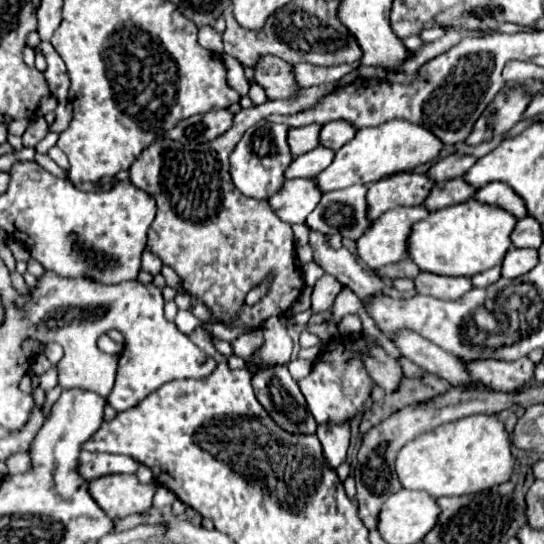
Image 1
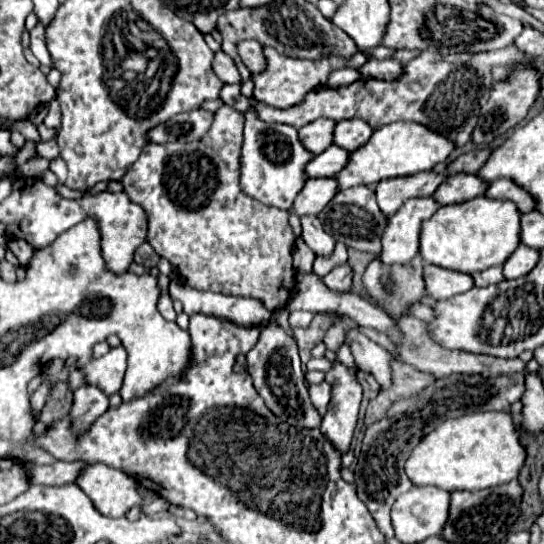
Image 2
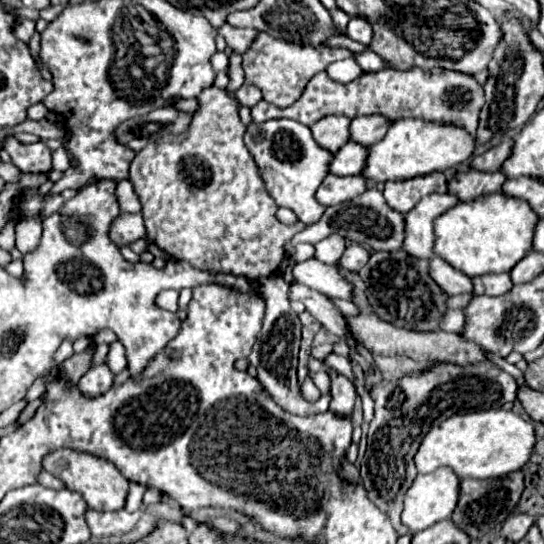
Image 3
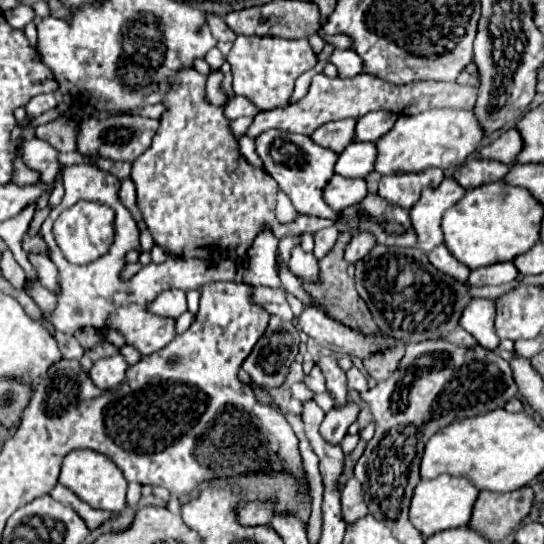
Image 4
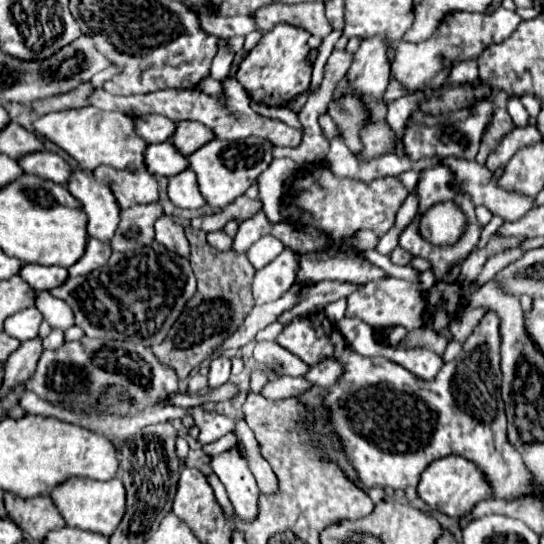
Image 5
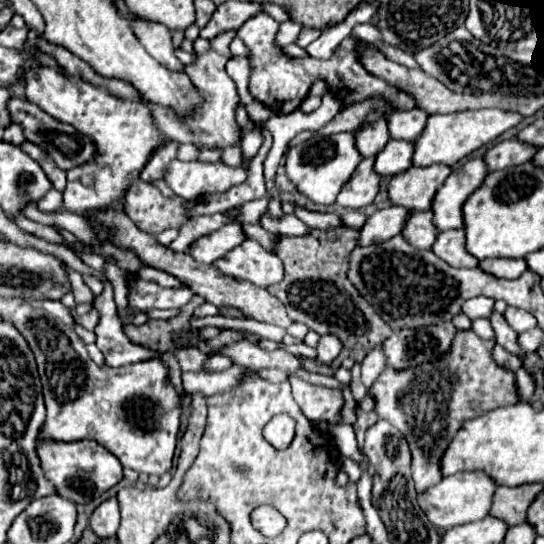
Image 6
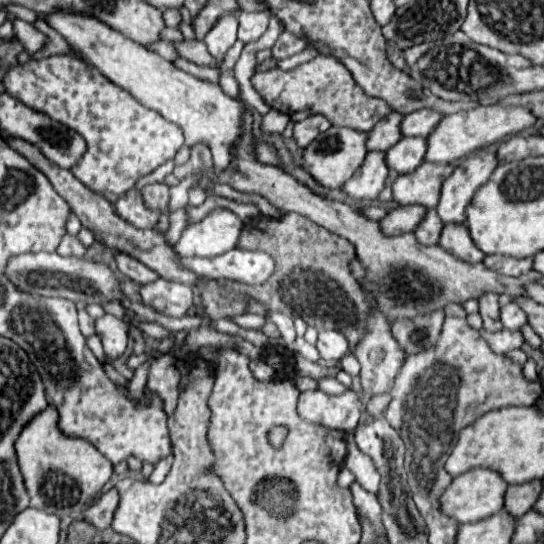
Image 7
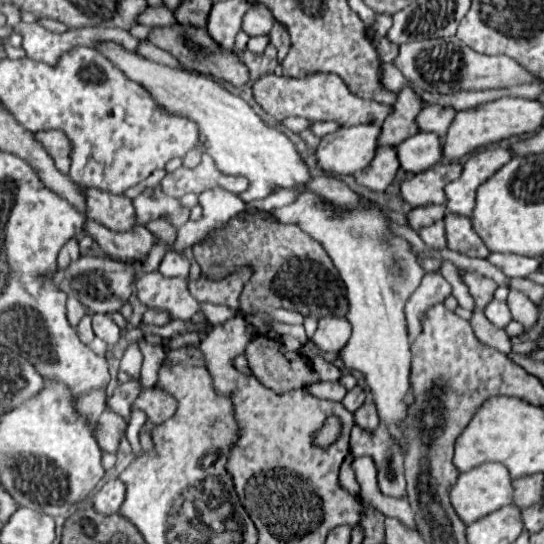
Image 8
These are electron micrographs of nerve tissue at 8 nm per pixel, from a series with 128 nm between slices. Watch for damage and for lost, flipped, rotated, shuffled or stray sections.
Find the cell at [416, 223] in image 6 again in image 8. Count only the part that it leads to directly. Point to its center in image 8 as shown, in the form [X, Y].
[434, 237]

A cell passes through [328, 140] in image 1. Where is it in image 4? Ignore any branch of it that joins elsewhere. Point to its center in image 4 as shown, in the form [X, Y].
[373, 127]

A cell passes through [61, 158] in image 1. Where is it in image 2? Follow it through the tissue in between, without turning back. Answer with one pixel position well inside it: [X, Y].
[58, 166]

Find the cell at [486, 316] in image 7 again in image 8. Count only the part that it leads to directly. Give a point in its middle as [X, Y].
[483, 290]

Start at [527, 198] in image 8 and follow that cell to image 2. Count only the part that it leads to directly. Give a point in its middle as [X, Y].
[470, 237]

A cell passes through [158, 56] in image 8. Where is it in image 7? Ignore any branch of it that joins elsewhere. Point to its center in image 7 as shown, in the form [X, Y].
[208, 74]

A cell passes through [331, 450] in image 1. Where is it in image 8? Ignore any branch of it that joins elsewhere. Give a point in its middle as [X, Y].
[333, 334]

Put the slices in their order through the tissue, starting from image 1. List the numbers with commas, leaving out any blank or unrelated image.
1, 2, 3, 4, 5, 6, 7, 8

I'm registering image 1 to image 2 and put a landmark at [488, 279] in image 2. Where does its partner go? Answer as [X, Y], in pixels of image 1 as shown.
[492, 276]

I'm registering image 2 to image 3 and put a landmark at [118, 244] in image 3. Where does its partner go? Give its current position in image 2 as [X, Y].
[119, 251]

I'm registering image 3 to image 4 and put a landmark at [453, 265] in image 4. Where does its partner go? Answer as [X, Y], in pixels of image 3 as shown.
[455, 270]

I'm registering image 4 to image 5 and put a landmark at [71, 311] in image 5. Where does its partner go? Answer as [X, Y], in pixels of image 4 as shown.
[471, 309]

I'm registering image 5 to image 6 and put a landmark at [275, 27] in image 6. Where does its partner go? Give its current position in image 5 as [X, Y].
[274, 28]

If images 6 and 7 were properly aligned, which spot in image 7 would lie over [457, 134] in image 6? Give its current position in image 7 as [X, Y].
[456, 135]

